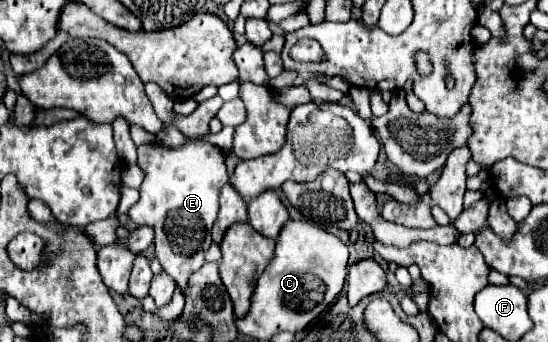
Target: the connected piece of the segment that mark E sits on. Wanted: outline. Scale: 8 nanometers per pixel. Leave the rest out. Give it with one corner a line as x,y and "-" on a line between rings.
189,141
181,149
169,149
161,143
147,143
137,147
139,159
137,165
143,169
145,179
139,187
139,201
129,209
131,221
135,221
139,227
149,225
155,231
153,245
157,247
157,257
161,261
161,267
167,269
167,273
185,289
187,279
193,271
197,271
205,263
205,251
211,245
211,227
217,217
219,209
219,189
229,181
227,167
223,153
217,145
213,143
199,143
199,141

